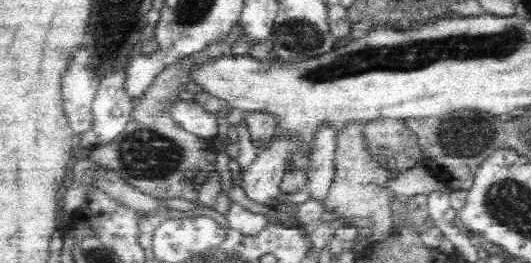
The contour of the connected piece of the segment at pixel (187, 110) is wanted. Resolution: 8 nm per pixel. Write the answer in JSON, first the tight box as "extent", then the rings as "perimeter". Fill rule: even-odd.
{"extent":[172,97,218,139],"perimeter":[[[185,97],[178,105],[172,106],[172,118],[182,129],[200,139],[213,139],[218,132],[218,115],[206,111],[198,102]]]}

